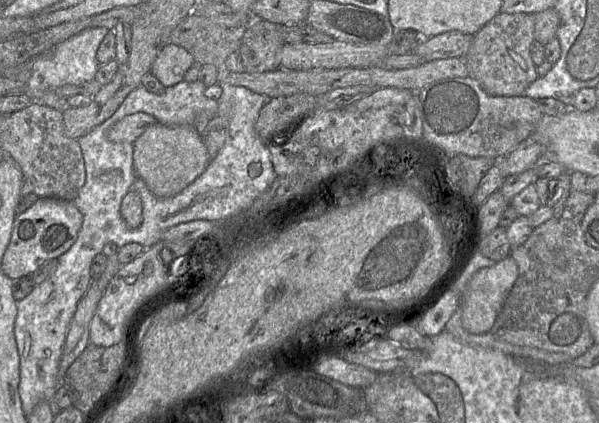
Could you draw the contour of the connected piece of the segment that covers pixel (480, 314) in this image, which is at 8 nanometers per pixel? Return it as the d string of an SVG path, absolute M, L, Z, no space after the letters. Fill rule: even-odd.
M511 256L475 272L460 303L462 326L467 332L483 334L491 330L517 277L518 266Z

